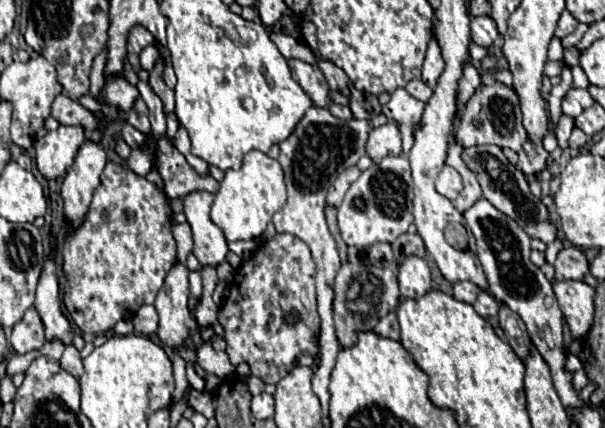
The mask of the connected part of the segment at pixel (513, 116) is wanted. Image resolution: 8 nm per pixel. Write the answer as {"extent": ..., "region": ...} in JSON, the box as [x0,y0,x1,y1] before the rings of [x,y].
{"extent":[457,82,529,152],"region":[[[495,82],[491,86],[481,86],[475,92],[475,96],[467,102],[461,124],[457,128],[457,142],[463,148],[495,144],[499,148],[511,148],[519,152],[527,140],[529,136],[521,124],[521,102],[517,100],[515,90],[507,88],[501,82]]]}

